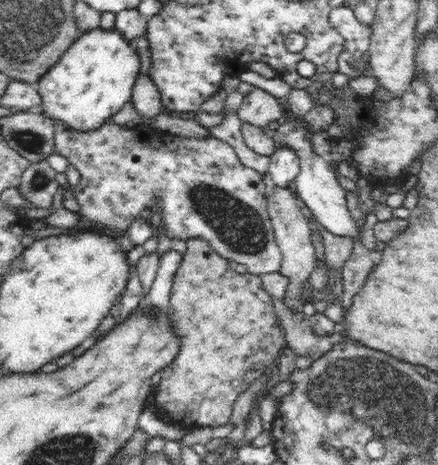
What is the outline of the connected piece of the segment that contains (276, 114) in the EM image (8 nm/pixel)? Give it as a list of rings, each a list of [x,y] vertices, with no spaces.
[[[252,86],[250,93],[243,96],[243,102],[237,109],[241,121],[260,129],[282,118],[286,111],[281,100],[255,86]]]

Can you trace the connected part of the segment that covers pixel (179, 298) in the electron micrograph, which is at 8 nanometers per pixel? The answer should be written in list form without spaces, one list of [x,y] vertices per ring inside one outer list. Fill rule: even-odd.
[[[191,239],[186,241],[188,249],[183,254],[182,262],[173,276],[173,286],[170,294],[170,318],[172,318],[172,330],[174,334],[180,338],[180,354],[176,356],[176,360],[170,364],[170,368],[164,368],[160,374],[162,374],[162,380],[158,384],[158,412],[162,414],[162,418],[166,422],[170,422],[170,425],[178,424],[180,428],[184,430],[190,430],[190,428],[204,428],[204,426],[224,426],[228,423],[232,414],[234,402],[236,398],[246,392],[246,388],[258,380],[262,374],[268,372],[268,370],[275,366],[277,358],[282,354],[283,348],[286,346],[286,340],[284,332],[278,323],[278,319],[275,313],[275,306],[272,303],[272,298],[266,293],[264,287],[262,287],[261,278],[257,275],[245,273],[236,273],[234,266],[221,258],[216,251],[212,251],[209,248],[209,244],[200,239]]]

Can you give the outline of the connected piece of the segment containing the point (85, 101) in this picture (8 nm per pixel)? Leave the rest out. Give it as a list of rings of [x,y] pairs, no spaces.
[[[94,28],[81,33],[60,60],[38,82],[42,104],[38,112],[64,123],[64,128],[89,131],[105,123],[132,96],[140,70],[140,58],[134,46],[116,29]]]

